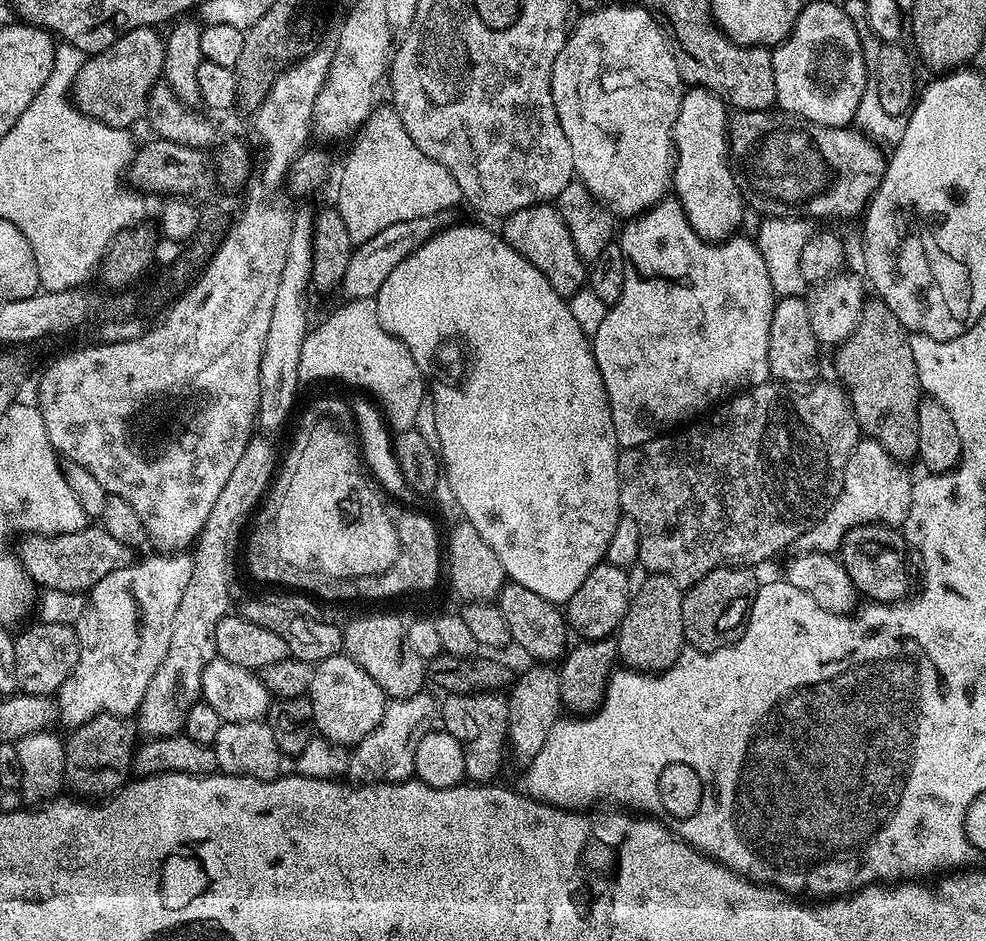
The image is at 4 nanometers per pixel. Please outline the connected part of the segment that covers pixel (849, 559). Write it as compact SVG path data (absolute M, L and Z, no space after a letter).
M883 522L860 524L844 535L844 543L838 549L838 559L846 574L850 574L850 582L861 597L868 596L864 598L872 602L895 604L897 600L905 599L909 595L904 548L906 549L906 541L899 527Z

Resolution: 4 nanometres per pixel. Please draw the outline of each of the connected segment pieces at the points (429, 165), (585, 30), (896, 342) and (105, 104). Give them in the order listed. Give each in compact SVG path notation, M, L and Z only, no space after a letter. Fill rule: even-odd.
M377 106L351 144L340 172L340 189L336 192L334 207L342 214L346 230L350 230L353 245L374 238L378 230L386 230L386 226L394 226L394 222L437 216L461 203L460 187L450 170L438 166L434 158L426 158L426 154L414 146L414 138L406 134L406 126L402 126L402 118L395 108Z
M598 8L581 15L569 31L558 58L554 58L554 106L558 110L562 134L566 134L566 142L570 142L574 154L575 179L584 184L613 217L639 216L669 195L672 174L676 170L672 131L685 91L672 46L659 20L647 8Z
M872 298L864 305L864 313L860 319L860 325L854 330L854 334L850 334L850 338L844 341L835 349L836 352L836 372L839 383L843 386L844 390L852 398L852 409L856 414L856 420L860 423L860 431L867 439L877 440L895 460L901 462L909 462L908 460L915 461L920 455L918 450L918 406L922 399L922 389L920 387L920 379L916 373L916 366L914 364L914 350L912 349L912 342L909 333L906 331L903 324L898 322L898 318L888 309L888 305L879 298Z
M155 27L135 28L117 35L115 42L106 50L93 52L85 59L83 66L72 83L70 99L76 107L81 108L87 116L106 122L115 128L131 129L136 119L143 117L148 111L148 95L150 90L164 74L164 36Z

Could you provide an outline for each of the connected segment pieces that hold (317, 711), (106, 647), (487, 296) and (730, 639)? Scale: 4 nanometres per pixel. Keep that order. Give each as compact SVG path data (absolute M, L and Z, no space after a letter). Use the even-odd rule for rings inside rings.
M343 654L326 658L321 664L313 667L310 699L314 706L315 731L323 739L329 740L331 744L341 746L355 746L360 743L362 738L366 738L366 734L370 734L370 730L374 730L374 726L378 726L386 703L385 694L378 686L378 682L374 682L374 678L370 678L370 674L366 674L366 670L362 670L362 666L358 666Z
M187 551L152 555L156 556L137 559L122 570L114 570L114 574L106 574L106 578L87 593L82 614L74 625L80 647L78 666L74 666L58 693L61 725L69 724L68 728L73 730L100 713L127 718L139 713L142 698L146 698L146 686L150 686L150 678L158 674L158 666L162 666L162 658L166 658L166 650L170 650L174 614L178 602L182 602L192 569L192 557Z
M459 222L440 229L408 258L398 262L398 266L390 270L390 278L382 282L374 299L382 326L407 346L414 362L418 362L418 370L424 372L425 381L430 382L438 455L446 469L446 488L448 484L457 506L464 511L463 519L472 524L474 530L482 534L486 546L498 554L498 562L502 562L504 575L509 581L534 590L554 605L567 605L574 590L586 582L586 574L605 559L615 527L622 517L618 478L618 458L622 449L616 441L614 418L610 414L610 402L598 362L594 362L592 345L582 326L578 326L574 314L570 314L567 299L560 296L550 282L546 282L546 274L542 274L538 266L522 258L514 246L507 244L499 231L491 232L480 224Z
M751 567L715 568L684 592L682 626L685 641L699 652L713 652L736 643L752 610L758 579Z

